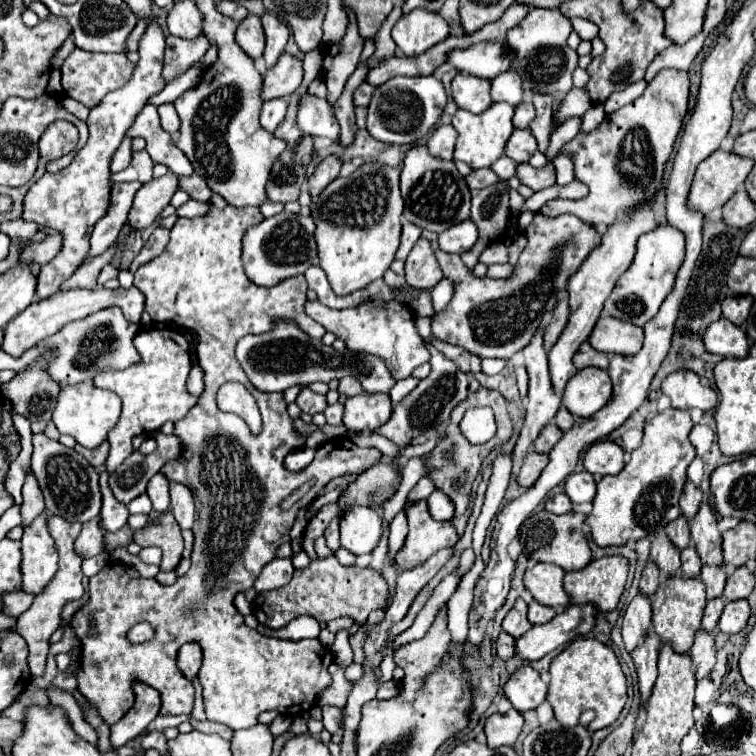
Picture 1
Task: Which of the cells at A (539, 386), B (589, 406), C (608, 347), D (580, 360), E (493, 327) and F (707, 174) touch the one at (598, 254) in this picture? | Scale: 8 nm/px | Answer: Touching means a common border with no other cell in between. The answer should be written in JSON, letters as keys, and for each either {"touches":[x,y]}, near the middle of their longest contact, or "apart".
{"A":{"touches":[549,376]},"B":{"touches":[567,383]},"C":{"touches":[593,327]},"D":{"touches":[575,354]},"E":{"touches":[583,261]},"F":"apart"}

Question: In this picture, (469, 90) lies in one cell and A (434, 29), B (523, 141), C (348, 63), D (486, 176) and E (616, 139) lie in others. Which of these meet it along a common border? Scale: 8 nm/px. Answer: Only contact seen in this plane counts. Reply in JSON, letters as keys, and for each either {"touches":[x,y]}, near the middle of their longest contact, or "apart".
{"A":"apart","B":"apart","C":"apart","D":"apart","E":"apart"}

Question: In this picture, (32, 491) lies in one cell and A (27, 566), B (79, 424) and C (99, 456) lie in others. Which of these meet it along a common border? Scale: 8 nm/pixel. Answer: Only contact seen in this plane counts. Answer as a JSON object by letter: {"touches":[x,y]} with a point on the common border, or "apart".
{"A":{"touches":[34,518]},"B":"apart","C":"apart"}

